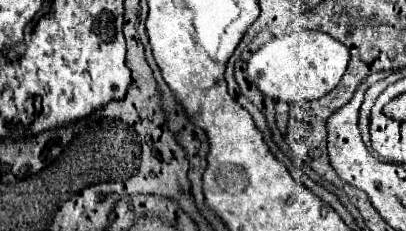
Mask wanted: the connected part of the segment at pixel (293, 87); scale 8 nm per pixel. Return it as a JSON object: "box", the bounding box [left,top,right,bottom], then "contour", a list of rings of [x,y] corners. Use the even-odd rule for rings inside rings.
{"box":[248,30,350,104],"contour":[[[302,30],[272,38],[268,44],[256,50],[248,60],[248,76],[258,90],[272,100],[298,104],[318,100],[336,88],[346,72],[348,60],[350,52],[342,42],[332,40],[324,32]]]}

